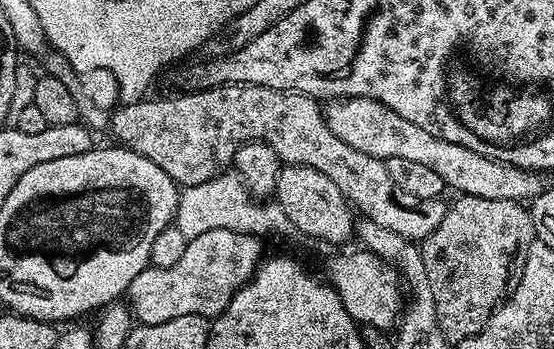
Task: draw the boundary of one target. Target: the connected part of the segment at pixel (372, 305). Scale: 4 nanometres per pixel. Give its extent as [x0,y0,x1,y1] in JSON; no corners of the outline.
[326,249,406,332]

